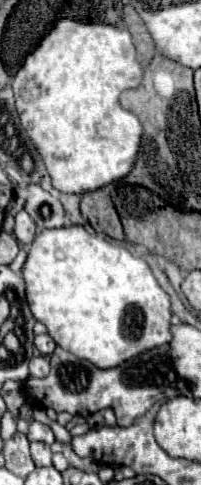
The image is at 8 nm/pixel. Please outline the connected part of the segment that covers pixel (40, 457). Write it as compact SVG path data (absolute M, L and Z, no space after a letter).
M31 442L31 456L35 466L51 466L51 448L43 442Z

